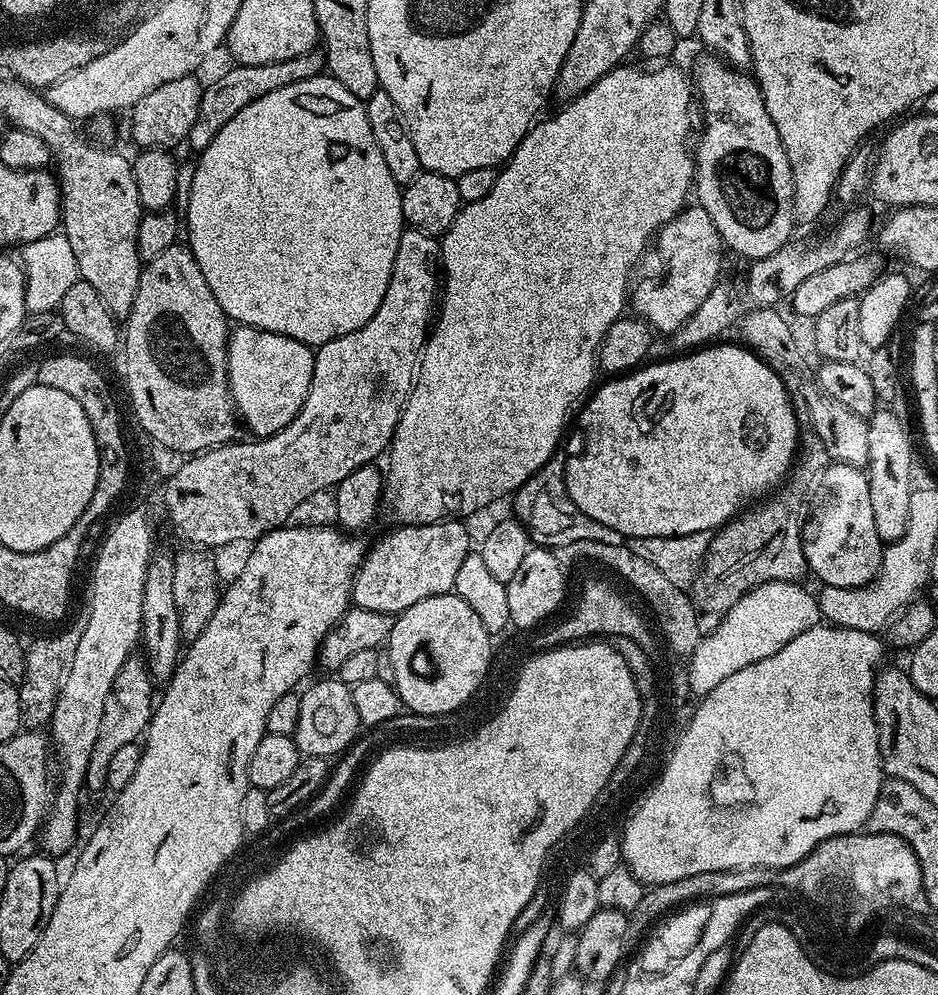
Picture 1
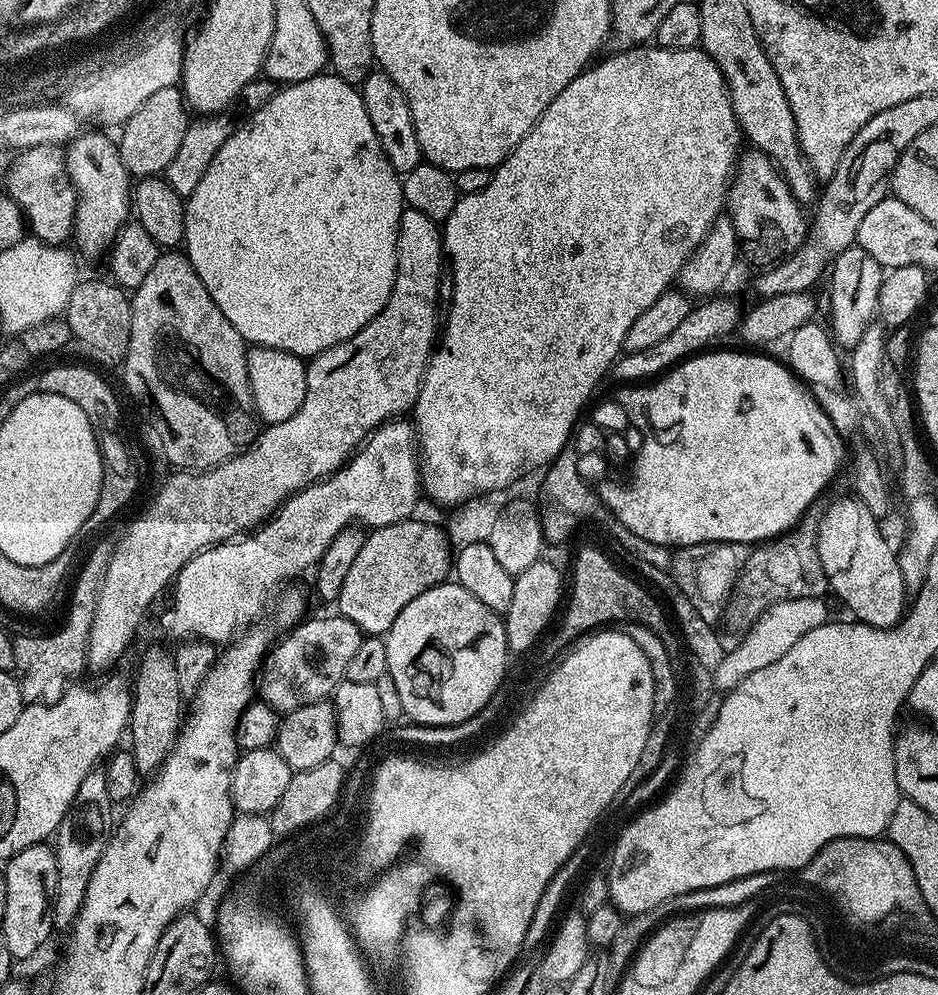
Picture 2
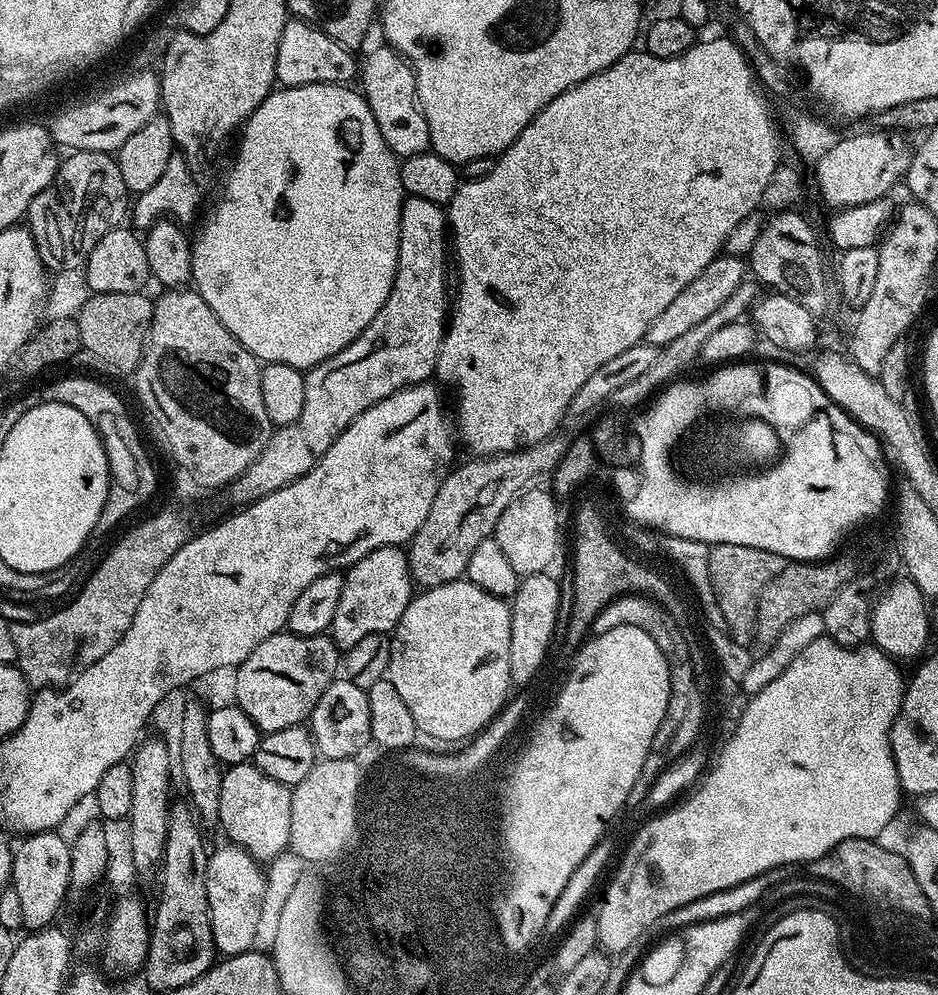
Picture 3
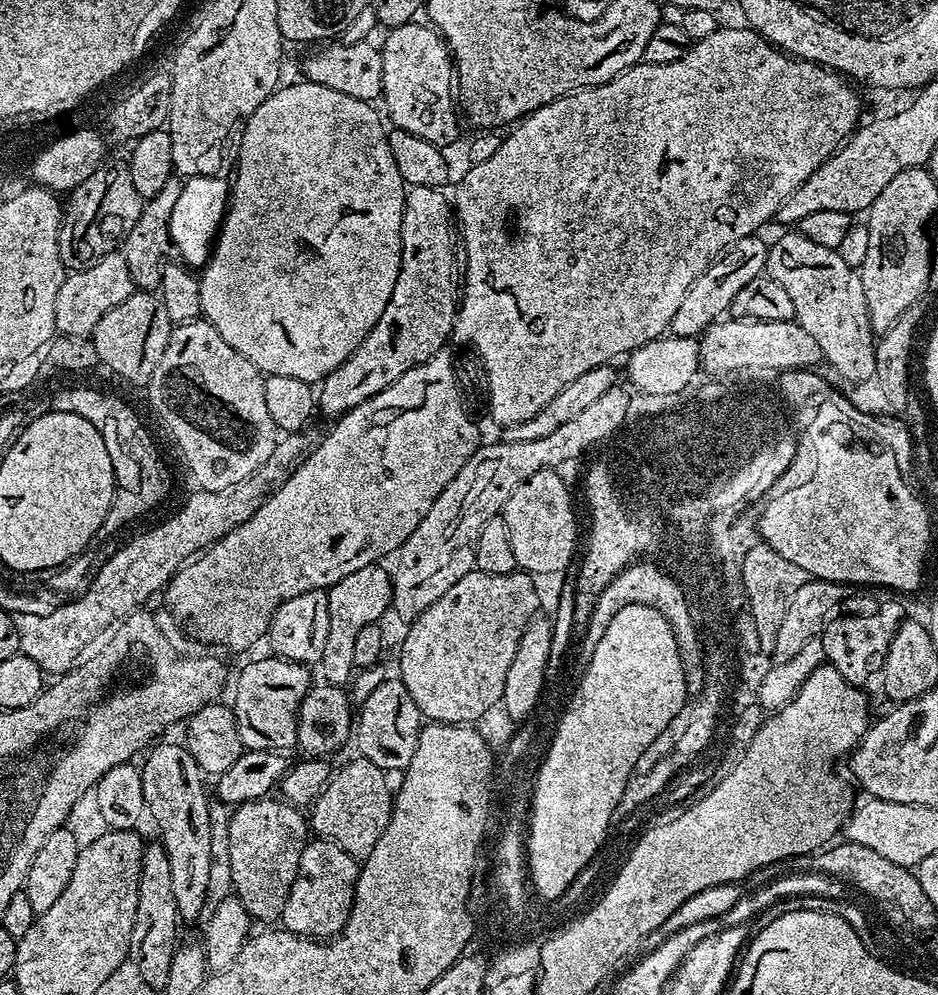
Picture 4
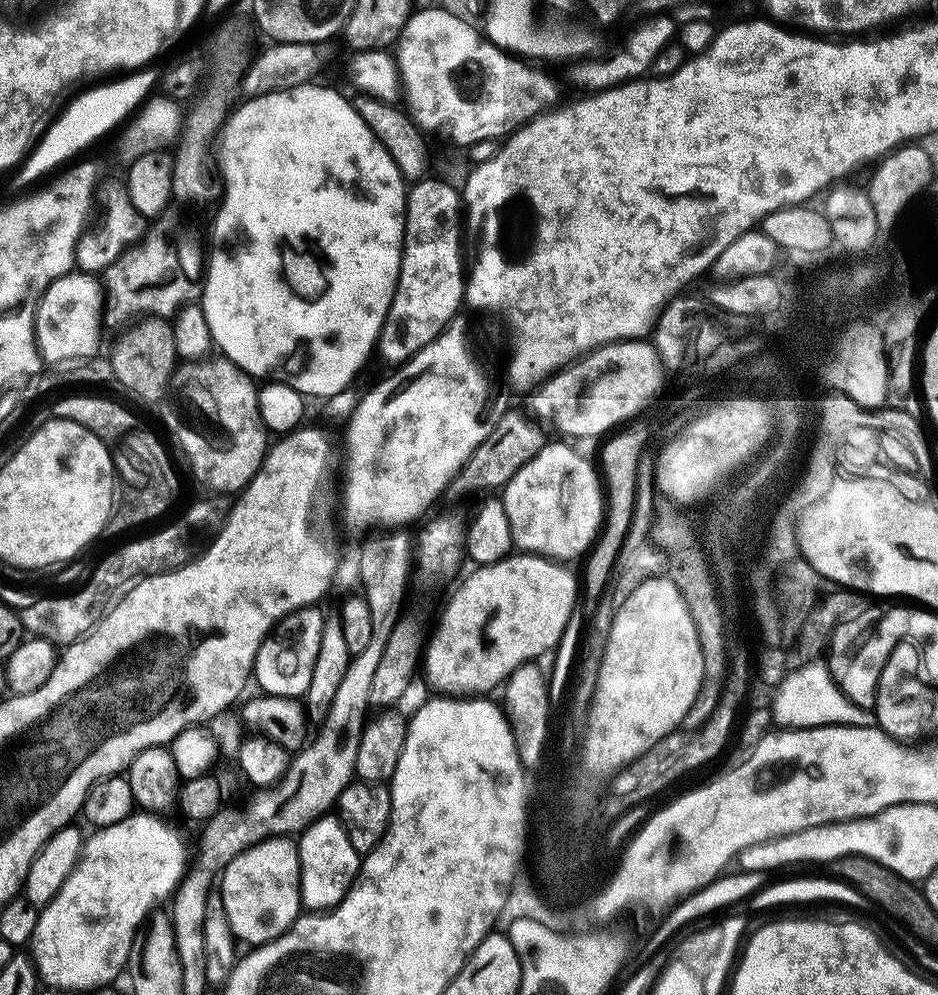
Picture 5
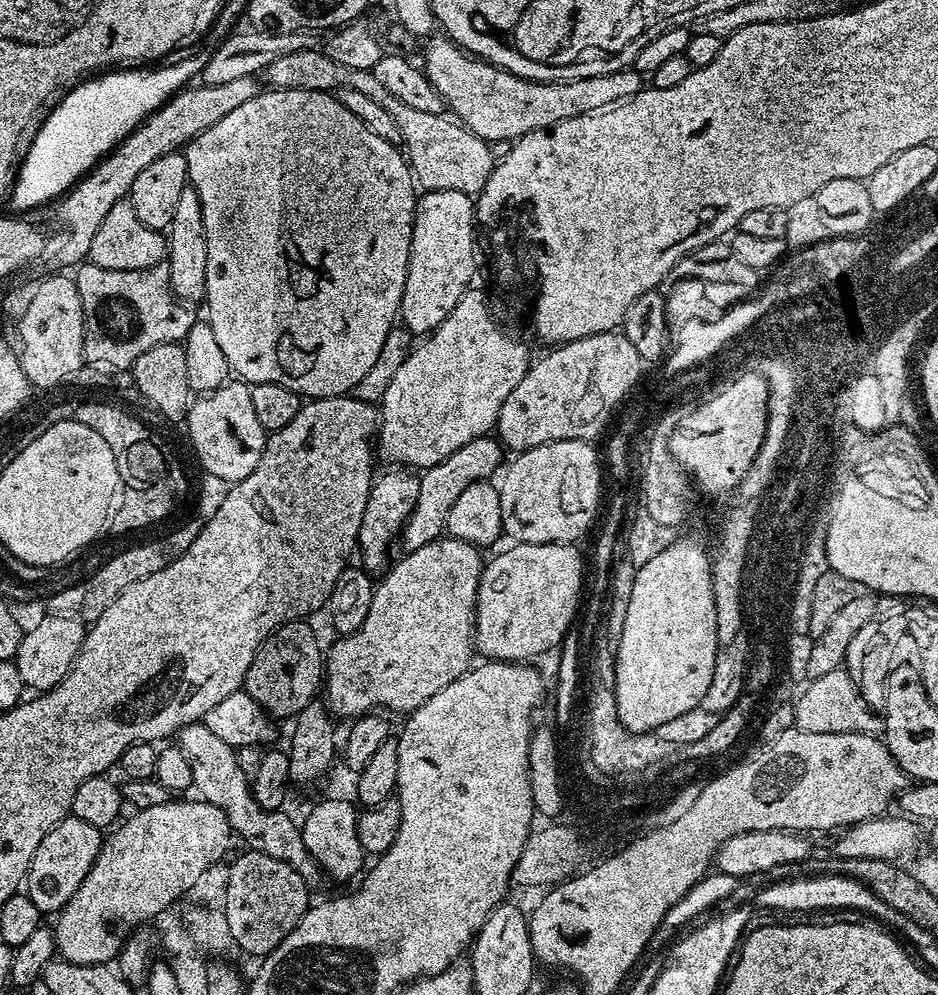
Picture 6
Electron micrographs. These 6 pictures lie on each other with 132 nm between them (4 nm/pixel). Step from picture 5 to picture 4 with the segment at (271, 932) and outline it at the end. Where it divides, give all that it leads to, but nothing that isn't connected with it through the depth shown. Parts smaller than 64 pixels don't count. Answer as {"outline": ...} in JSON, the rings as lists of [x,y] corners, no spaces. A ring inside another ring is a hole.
{"outline":[[[283,798],[248,800],[232,808],[230,818],[230,874],[234,896],[251,919],[276,920],[286,906],[290,886],[298,874],[302,850],[310,839],[310,824],[299,807]]]}

